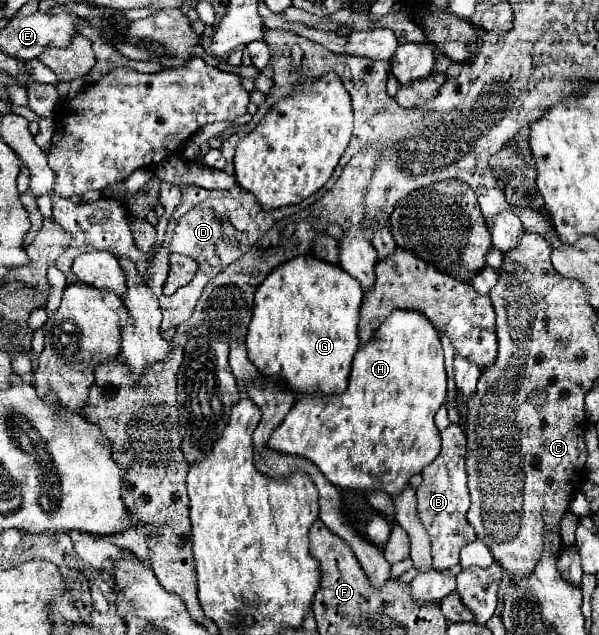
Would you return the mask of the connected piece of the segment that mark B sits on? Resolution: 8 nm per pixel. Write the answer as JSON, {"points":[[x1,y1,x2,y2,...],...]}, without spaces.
{"points":[[450,424,442,432,442,450,434,462,430,462,422,470,422,484,418,486,418,518,432,540,432,564,436,570,452,568,458,564,458,554,462,546,476,538,474,528,466,520,466,512,470,508,470,496,466,488,466,436,460,424]]}

